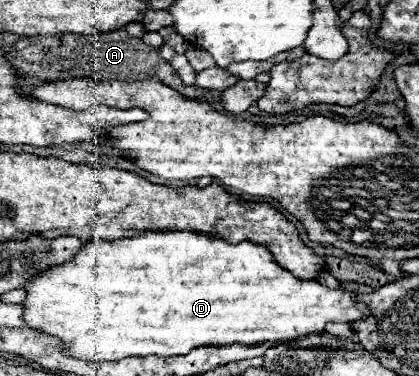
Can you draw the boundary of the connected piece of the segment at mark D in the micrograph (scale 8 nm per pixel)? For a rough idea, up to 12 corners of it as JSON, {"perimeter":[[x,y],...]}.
{"perimeter":[[90,240],[24,288],[86,360],[322,334],[372,312],[268,246]]}

